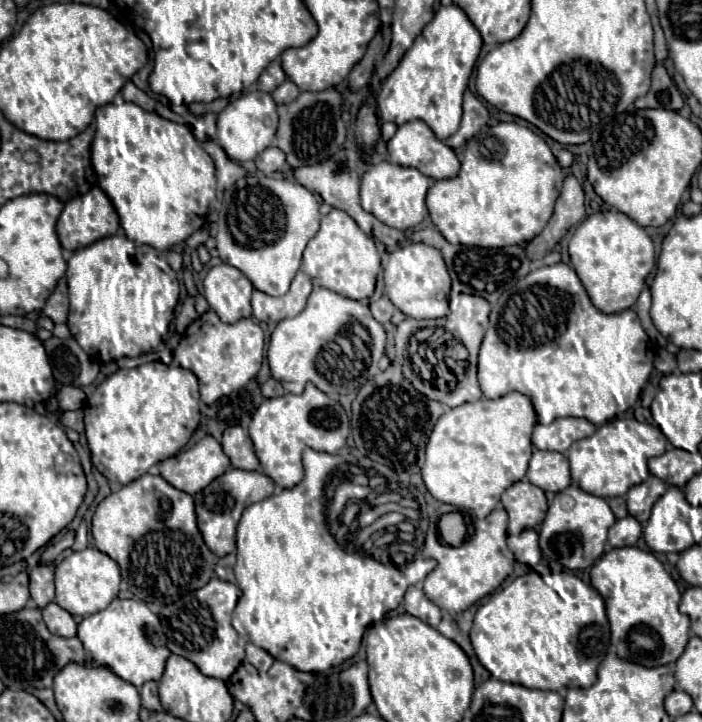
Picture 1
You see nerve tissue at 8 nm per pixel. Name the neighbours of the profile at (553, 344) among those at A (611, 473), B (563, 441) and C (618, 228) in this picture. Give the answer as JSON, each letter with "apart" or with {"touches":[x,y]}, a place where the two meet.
{"A":{"touches":[610,419]},"B":{"touches":[569,416]},"C":{"touches":[589,296]}}

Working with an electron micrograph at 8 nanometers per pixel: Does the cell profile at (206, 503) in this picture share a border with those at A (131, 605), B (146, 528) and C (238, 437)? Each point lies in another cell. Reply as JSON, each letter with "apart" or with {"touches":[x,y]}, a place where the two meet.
{"A":"apart","B":{"touches":[200,531]},"C":{"touches":[245,469]}}

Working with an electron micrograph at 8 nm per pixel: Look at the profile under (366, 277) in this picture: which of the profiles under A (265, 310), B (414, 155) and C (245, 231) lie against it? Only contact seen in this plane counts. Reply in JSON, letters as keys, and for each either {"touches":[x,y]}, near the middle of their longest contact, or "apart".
{"A":{"touches":[308,276]},"B":"apart","C":{"touches":[307,242]}}

